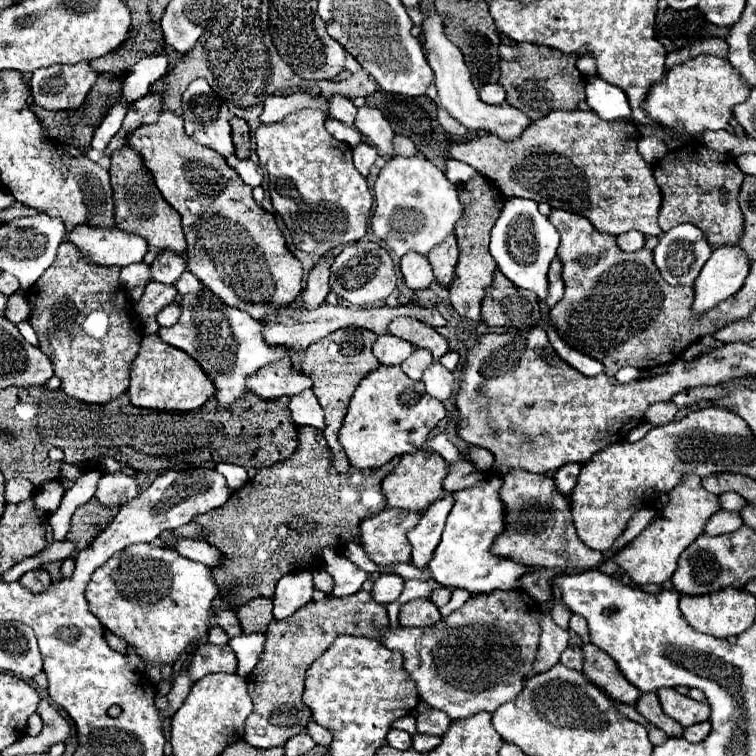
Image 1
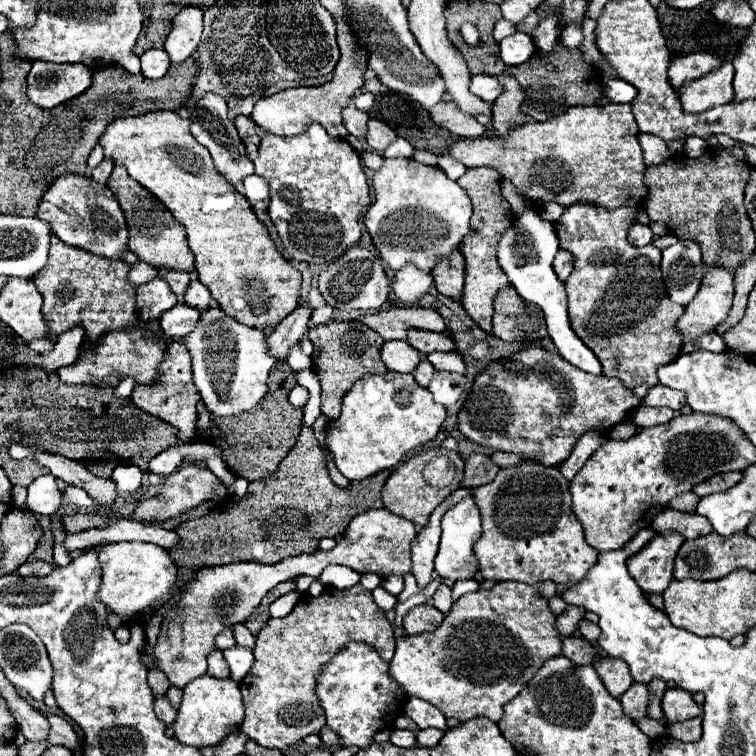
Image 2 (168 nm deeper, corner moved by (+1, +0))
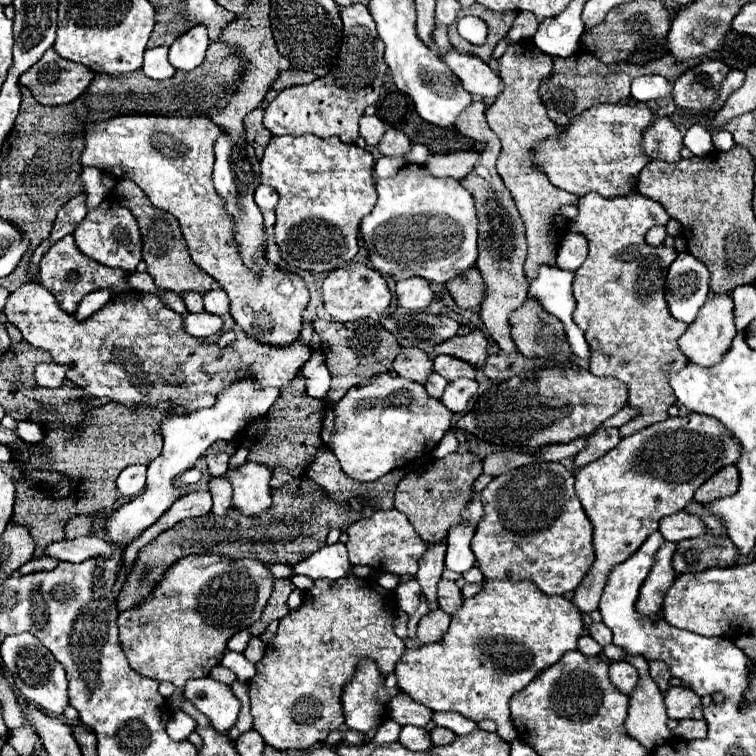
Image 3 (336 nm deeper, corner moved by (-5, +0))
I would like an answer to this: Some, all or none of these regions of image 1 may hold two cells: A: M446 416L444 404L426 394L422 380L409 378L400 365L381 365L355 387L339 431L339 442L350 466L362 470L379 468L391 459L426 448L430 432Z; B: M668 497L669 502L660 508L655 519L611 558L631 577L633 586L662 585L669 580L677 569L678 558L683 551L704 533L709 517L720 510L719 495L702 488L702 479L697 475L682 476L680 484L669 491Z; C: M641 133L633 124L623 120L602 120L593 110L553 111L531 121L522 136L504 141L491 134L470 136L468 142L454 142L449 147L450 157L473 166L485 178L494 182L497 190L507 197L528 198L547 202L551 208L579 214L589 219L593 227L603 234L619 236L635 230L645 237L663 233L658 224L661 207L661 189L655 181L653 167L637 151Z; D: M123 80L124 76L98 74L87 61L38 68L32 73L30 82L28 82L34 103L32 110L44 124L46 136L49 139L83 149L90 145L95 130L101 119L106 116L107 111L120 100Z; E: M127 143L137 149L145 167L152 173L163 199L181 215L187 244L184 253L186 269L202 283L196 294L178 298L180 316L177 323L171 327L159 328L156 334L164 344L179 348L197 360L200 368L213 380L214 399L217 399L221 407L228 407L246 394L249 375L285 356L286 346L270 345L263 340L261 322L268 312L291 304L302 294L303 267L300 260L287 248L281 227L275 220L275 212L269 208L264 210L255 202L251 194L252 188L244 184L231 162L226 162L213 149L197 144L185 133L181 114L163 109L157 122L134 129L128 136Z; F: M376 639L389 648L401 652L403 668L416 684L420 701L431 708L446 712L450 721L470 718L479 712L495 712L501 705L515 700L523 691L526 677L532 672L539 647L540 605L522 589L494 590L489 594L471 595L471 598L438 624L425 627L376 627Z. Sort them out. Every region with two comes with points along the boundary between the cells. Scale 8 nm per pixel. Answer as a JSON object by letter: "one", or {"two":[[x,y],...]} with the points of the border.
{"A":"one","B":"one","C":"one","D":{"two":[[99,74],[84,101],[75,109],[49,110],[36,103],[34,104]]},"E":{"two":[[202,285],[205,285],[230,306],[244,309],[254,318],[261,321]]},"F":"one"}

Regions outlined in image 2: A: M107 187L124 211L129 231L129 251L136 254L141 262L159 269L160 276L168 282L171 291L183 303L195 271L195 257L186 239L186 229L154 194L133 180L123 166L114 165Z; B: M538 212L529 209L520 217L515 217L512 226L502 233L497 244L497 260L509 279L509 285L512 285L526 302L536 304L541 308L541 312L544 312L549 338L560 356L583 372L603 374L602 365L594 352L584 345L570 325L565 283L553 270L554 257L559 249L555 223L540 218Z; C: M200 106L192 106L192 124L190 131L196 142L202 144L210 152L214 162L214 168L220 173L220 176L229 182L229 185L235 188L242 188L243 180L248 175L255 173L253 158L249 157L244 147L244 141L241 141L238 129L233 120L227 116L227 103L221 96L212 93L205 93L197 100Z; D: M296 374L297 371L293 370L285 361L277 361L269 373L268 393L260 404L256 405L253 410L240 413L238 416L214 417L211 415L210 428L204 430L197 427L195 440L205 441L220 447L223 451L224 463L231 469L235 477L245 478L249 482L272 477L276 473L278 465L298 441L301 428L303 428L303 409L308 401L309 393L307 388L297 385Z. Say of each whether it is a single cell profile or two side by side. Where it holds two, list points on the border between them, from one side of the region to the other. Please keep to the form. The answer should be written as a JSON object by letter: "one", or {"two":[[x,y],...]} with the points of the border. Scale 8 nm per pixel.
{"A":{"two":[[160,270],[183,270],[192,274]]},"B":"one","C":"one","D":{"two":[[296,384],[288,393],[287,398],[293,406],[302,409]]}}

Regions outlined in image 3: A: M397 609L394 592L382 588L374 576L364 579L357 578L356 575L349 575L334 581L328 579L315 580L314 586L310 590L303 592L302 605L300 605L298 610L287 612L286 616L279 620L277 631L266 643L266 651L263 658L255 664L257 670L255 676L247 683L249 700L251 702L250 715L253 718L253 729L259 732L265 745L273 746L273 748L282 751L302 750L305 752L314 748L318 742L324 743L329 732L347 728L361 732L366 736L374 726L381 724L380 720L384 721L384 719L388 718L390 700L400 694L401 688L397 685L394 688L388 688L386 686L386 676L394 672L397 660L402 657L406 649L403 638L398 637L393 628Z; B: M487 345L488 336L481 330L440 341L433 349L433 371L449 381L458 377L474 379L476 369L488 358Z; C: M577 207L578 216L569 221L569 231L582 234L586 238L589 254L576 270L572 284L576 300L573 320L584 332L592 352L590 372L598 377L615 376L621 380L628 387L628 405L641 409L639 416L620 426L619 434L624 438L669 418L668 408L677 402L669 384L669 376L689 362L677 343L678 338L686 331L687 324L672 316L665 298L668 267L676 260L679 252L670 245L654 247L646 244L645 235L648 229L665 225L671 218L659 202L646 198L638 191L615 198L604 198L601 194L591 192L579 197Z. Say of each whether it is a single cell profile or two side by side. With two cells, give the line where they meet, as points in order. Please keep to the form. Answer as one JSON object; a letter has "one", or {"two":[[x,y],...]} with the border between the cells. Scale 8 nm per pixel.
{"A":{"two":[[385,677],[370,657],[363,656],[359,660],[339,697],[344,727]]},"B":{"two":[[434,356],[436,354],[454,355],[464,359],[475,369]]},"C":"one"}

